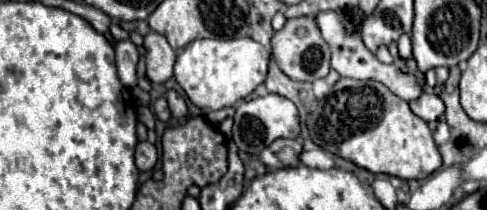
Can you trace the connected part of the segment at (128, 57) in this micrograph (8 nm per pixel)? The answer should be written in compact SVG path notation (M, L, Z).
M123 41L123 43L115 45L117 73L119 73L119 79L125 87L135 87L137 85L137 75L135 75L137 59L139 59L137 47L131 41Z

